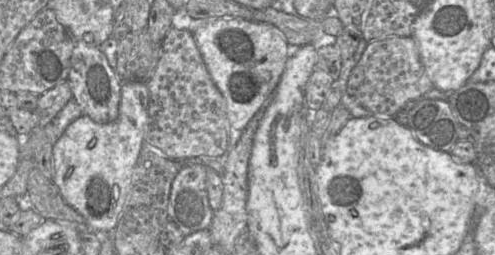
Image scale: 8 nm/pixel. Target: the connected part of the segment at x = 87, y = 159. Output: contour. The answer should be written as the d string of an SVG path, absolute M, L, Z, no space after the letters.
M145 81L121 83L119 115L109 123L96 123L86 114L68 125L53 144L52 181L64 200L80 213L97 235L113 232L131 191L146 125L150 93Z

